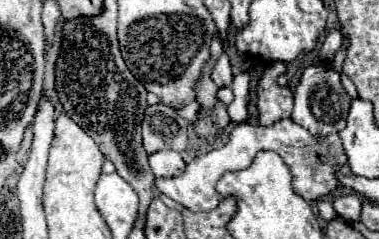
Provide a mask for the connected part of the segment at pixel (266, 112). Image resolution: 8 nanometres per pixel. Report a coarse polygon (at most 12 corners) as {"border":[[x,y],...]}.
{"border":[[287,62],[265,68],[257,86],[259,124],[291,116],[291,90],[277,84]]}

